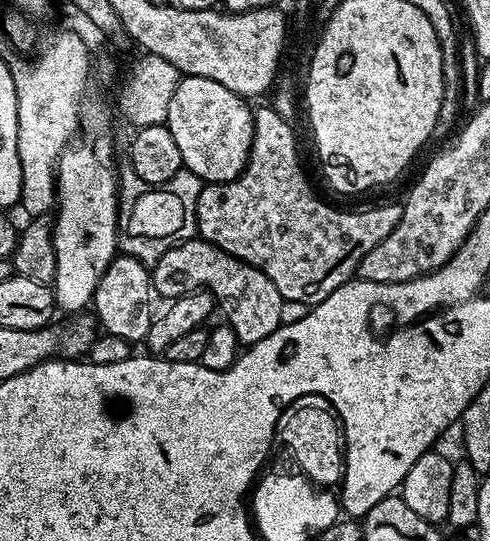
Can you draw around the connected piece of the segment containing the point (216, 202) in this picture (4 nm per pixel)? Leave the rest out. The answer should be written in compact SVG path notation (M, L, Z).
M272 106L265 108L257 108L253 113L253 145L249 151L249 160L245 163L245 169L236 180L229 180L225 184L206 183L201 189L199 198L197 199L197 230L200 239L218 244L227 254L231 254L235 258L239 258L243 262L247 262L251 266L255 266L259 270L263 270L263 274L267 274L267 278L271 278L271 282L275 282L275 290L279 290L282 300L294 300L295 302L303 302L307 305L315 305L323 302L323 298L330 296L335 290L339 290L339 286L343 286L348 280L354 279L359 262L364 256L375 246L379 246L379 242L383 242L383 238L387 238L387 234L391 234L391 230L395 230L395 226L399 226L399 218L401 217L402 205L397 204L381 204L378 208L369 208L366 212L340 212L337 208L332 208L329 204L324 204L319 197L313 193L313 188L309 185L309 180L305 177L305 172L301 169L301 160L297 157L297 140L293 137L294 125L290 121L279 118L279 114Z

